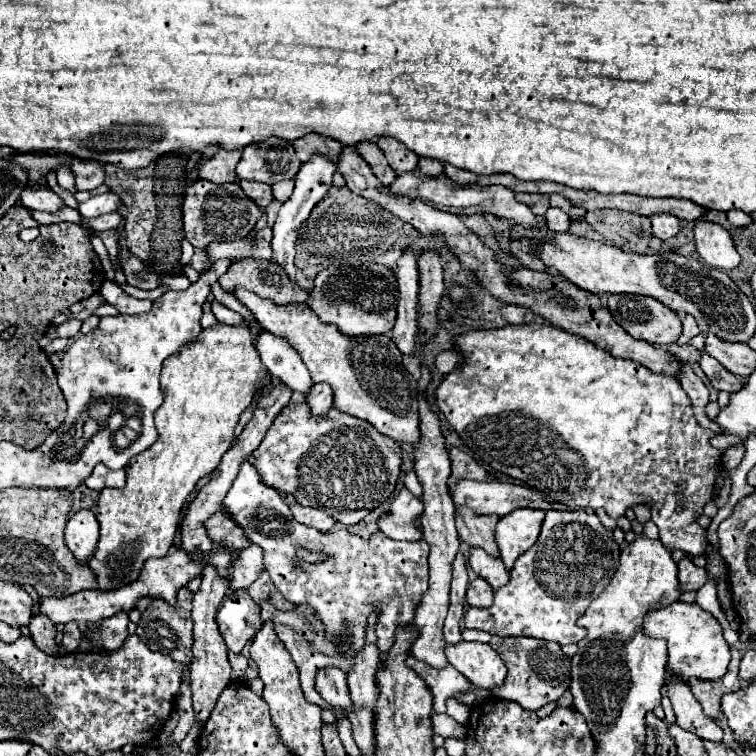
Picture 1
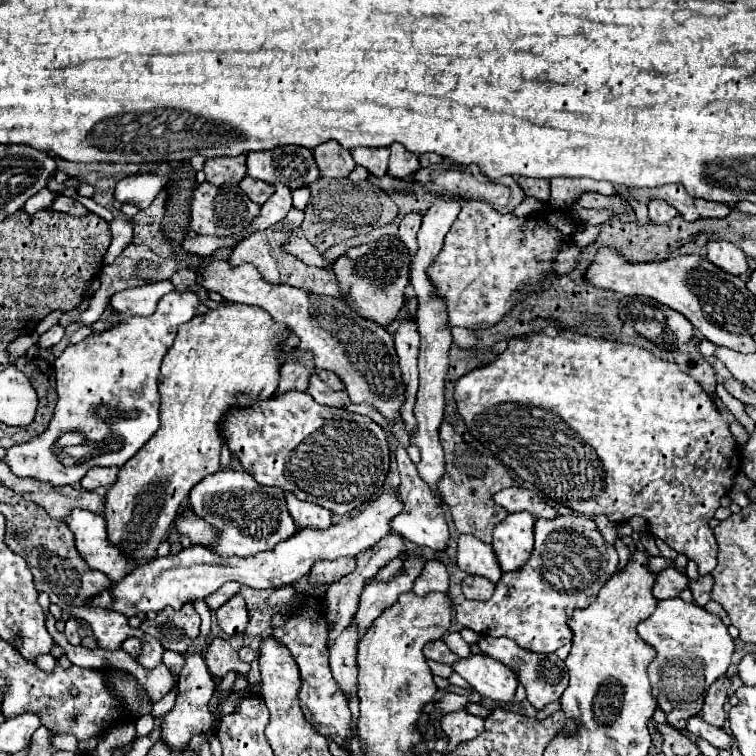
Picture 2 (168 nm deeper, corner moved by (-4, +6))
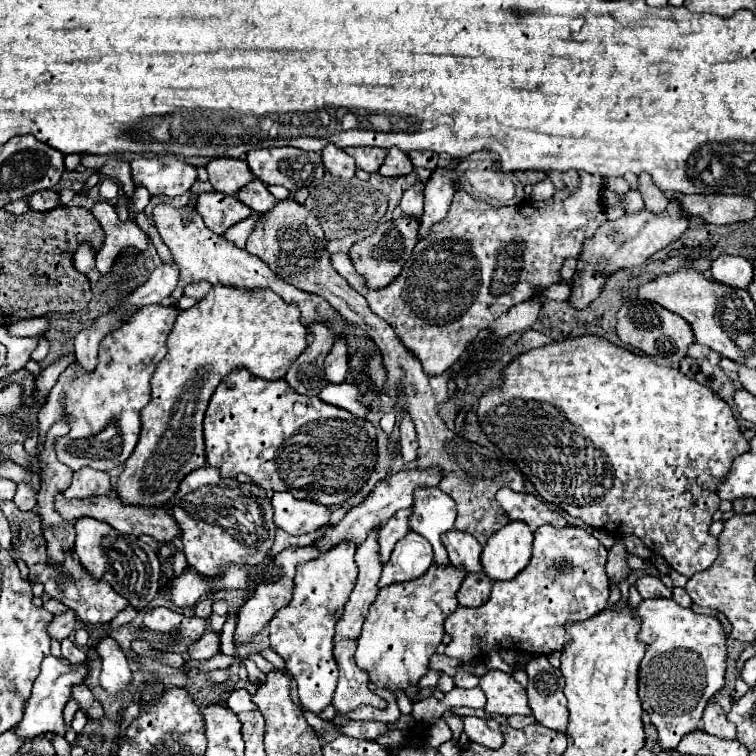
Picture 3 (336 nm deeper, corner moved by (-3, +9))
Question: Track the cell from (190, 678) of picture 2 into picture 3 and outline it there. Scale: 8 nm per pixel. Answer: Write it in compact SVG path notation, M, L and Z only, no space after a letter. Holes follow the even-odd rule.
M204 633L198 641L188 647L188 655L194 661L206 661L220 651L220 635L218 633Z

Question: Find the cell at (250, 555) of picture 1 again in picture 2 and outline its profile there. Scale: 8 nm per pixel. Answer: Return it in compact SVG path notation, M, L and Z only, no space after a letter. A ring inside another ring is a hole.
M231 582L229 586L221 586L215 594L211 594L211 596L207 596L205 598L205 602L207 602L207 606L209 606L209 610L217 610L219 606L223 606L231 596L235 596L237 592L239 592L239 588L241 588L241 584L237 584L237 582Z

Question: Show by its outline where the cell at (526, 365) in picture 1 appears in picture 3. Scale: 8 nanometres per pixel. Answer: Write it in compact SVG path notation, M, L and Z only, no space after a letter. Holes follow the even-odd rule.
M598 335L568 337L564 341L554 341L550 345L524 351L516 359L512 359L502 369L502 383L484 391L484 395L478 399L478 423L480 423L480 429L486 433L486 437L520 469L520 473L528 481L532 481L532 485L536 487L536 491L540 493L544 501L556 505L558 509L566 511L572 517L580 517L588 527L606 529L616 537L622 537L626 533L640 537L644 545L660 553L672 569L676 569L678 573L686 577L692 577L694 573L710 569L712 563L716 561L718 539L710 535L708 531L712 523L712 515L720 507L716 487L728 475L732 467L732 459L742 455L748 449L748 441L740 433L740 425L736 423L732 415L732 407L726 401L722 401L714 391L708 391L708 387L696 383L694 379L688 379L678 369L660 367L650 357L636 355Z

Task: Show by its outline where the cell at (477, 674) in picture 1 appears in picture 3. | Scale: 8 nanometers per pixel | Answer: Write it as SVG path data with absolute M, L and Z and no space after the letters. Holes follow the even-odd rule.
M488 669L486 675L480 677L478 687L488 699L484 709L490 715L530 715L526 691L512 679L512 675L498 669Z

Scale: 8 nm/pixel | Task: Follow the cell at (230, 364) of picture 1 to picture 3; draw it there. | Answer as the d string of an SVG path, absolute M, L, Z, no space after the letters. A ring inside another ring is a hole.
M214 285L202 301L186 311L180 311L174 329L168 335L168 353L152 375L152 401L142 413L140 443L136 445L136 451L132 451L132 459L128 459L118 477L116 493L120 501L136 507L160 507L174 497L180 479L184 479L190 471L208 465L202 421L218 383L238 367L246 367L252 375L266 381L282 379L292 359L306 349L306 333L306 327L300 323L300 311L284 303L272 291L240 291L234 287Z

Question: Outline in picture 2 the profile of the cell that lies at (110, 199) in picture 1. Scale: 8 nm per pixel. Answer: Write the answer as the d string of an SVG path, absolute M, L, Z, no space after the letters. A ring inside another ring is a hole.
M133 174L117 182L115 198L119 202L135 204L137 208L147 208L153 198L171 182L171 174Z

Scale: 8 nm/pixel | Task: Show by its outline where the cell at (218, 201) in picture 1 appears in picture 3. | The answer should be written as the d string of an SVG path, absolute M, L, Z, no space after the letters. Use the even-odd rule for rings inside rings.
M218 191L198 195L196 211L200 211L206 227L212 229L216 235L224 235L228 227L236 225L252 213L252 209L240 203L240 199L236 199L234 195L224 195Z

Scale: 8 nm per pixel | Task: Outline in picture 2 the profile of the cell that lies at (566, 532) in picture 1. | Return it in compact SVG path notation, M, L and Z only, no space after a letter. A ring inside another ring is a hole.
M557 516L553 520L537 520L534 547L523 570L503 574L495 586L495 594L487 602L461 602L455 606L455 618L463 628L487 636L507 636L521 648L549 654L571 642L567 620L579 606L589 606L601 586L617 570L619 558L613 546L607 546L593 520L585 516Z

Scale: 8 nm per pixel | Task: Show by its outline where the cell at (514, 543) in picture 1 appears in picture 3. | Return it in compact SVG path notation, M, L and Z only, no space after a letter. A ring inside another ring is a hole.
M510 521L488 537L482 551L482 569L494 581L512 579L520 573L532 555L532 531L518 521Z

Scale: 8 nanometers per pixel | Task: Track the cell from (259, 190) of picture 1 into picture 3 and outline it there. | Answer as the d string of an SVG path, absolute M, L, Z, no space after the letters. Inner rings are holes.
M260 179L250 181L248 185L244 185L236 197L248 205L254 213L266 213L276 205L276 197L272 197L272 193L268 191L268 187L264 183L260 183Z

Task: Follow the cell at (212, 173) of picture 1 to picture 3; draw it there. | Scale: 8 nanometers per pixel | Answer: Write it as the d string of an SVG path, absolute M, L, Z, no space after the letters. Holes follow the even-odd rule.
M212 159L206 165L206 171L212 187L226 195L234 195L240 187L254 179L252 171L246 167L246 161L242 159Z

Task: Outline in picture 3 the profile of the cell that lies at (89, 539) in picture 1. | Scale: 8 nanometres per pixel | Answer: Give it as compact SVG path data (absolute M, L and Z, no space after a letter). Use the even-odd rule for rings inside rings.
M80 517L74 523L76 529L76 543L74 553L84 563L84 567L90 571L96 579L106 579L122 597L130 601L134 609L144 609L158 593L160 587L160 563L156 557L156 551L142 543L134 535L124 535L110 527L104 521L92 519L92 517Z

